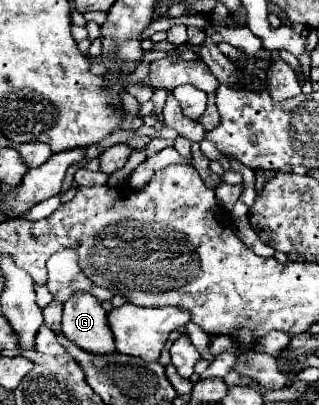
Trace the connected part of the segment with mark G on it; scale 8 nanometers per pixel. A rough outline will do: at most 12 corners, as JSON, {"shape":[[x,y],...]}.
{"shape":[[93,295],[63,305],[61,331],[87,353],[117,351],[107,313]]}

